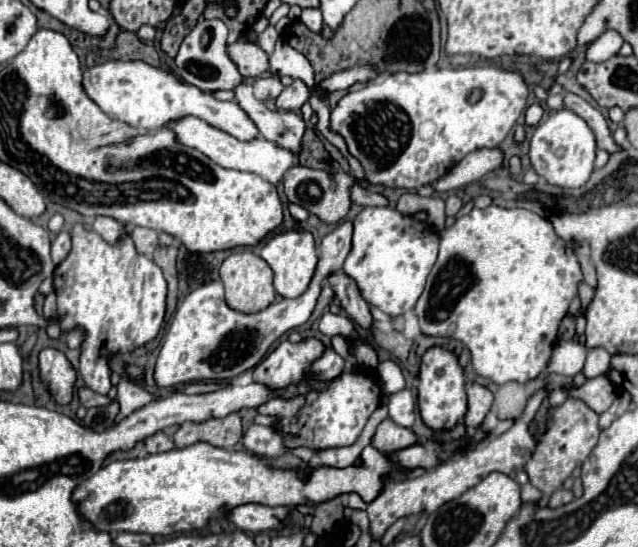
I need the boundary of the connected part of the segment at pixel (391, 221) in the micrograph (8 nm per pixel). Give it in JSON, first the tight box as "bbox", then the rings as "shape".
{"bbox":[343,208,439,316],"shape":[[[363,208],[353,220],[353,248],[343,264],[343,272],[351,276],[363,298],[381,308],[389,316],[405,314],[415,306],[425,288],[427,274],[437,258],[439,234],[423,222],[397,212],[395,208]]]}

